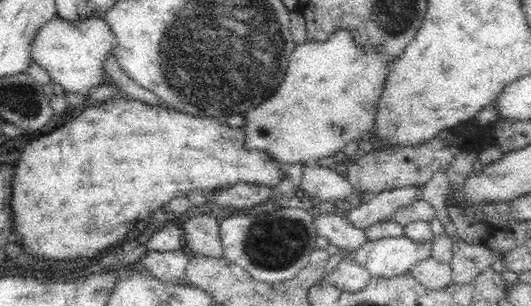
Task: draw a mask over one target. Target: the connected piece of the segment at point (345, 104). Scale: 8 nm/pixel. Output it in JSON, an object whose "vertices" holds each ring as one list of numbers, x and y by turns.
{"vertices":[[347,30,333,32,326,42,307,40,296,45,292,51,288,68,281,83,272,94,256,106,243,112,244,147,248,151,265,152,278,164,296,164,317,161,325,156,333,156,338,150,348,151,356,139,369,135,377,111,385,78,392,68,392,60,387,60,383,50,362,48,353,42]]}

